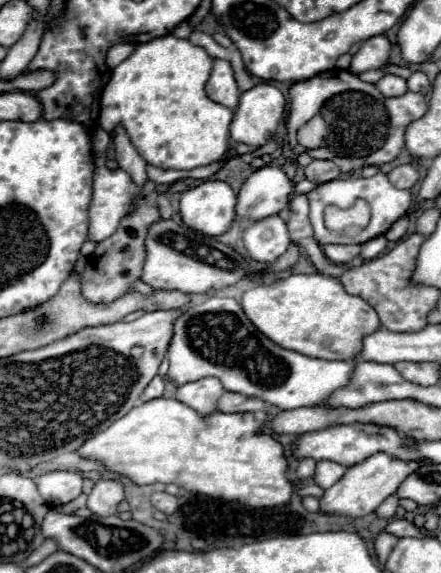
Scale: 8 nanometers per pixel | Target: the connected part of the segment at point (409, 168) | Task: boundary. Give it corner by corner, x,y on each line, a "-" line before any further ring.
411,163
397,165
393,171
389,171
389,181
399,189
411,189
417,183
417,179
419,179
419,173

